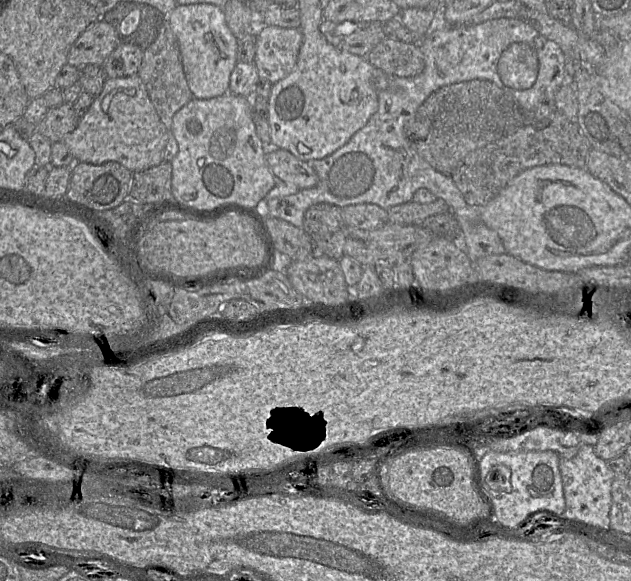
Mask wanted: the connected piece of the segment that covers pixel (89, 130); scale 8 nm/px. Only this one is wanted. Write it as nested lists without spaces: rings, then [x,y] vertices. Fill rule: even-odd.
[[[138,74],[107,78],[101,93],[94,98],[87,112],[79,119],[77,127],[65,135],[63,142],[74,157],[75,162],[101,165],[115,161],[139,172],[159,165],[170,135],[160,120]]]

